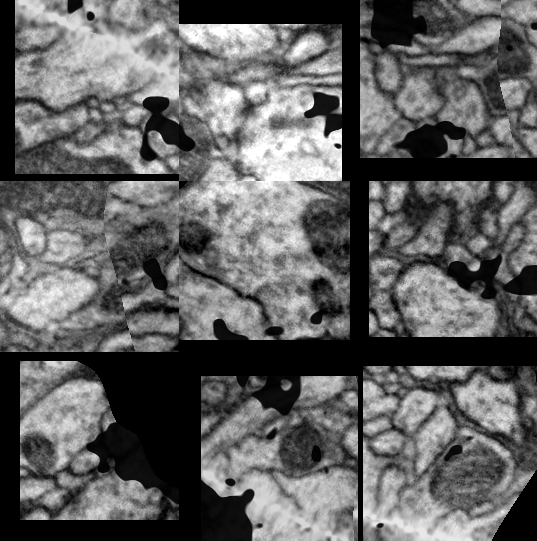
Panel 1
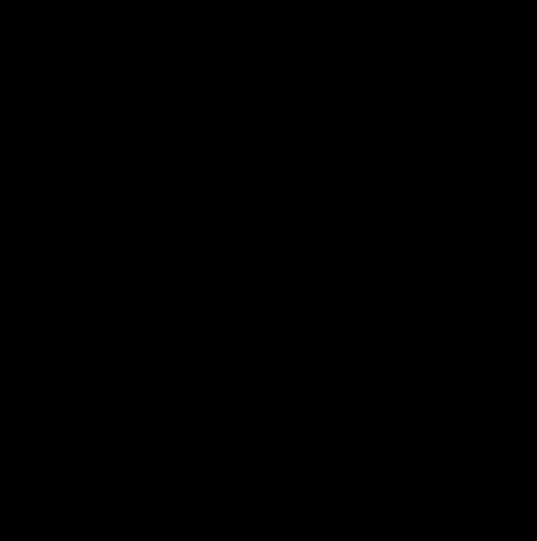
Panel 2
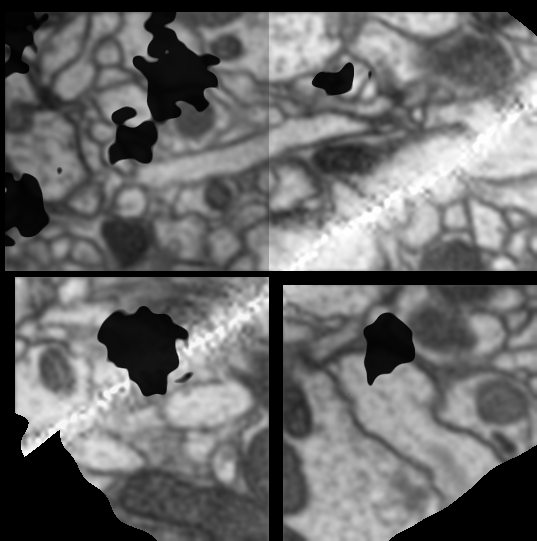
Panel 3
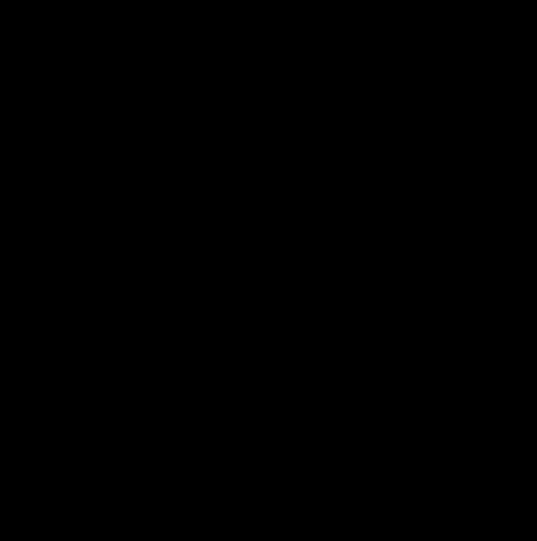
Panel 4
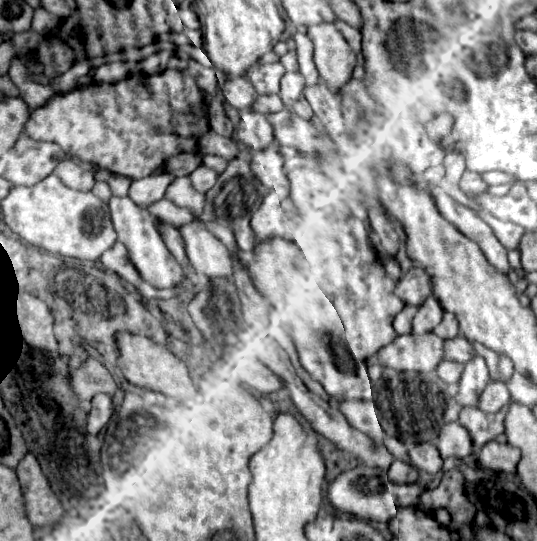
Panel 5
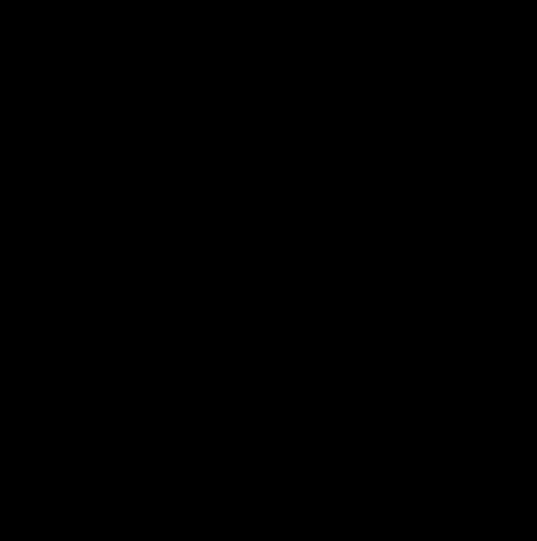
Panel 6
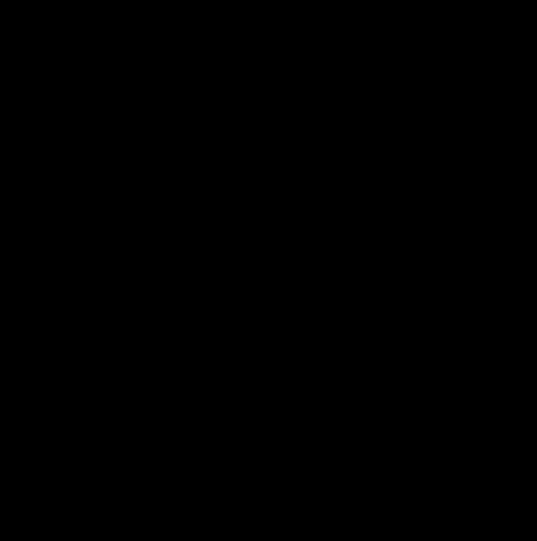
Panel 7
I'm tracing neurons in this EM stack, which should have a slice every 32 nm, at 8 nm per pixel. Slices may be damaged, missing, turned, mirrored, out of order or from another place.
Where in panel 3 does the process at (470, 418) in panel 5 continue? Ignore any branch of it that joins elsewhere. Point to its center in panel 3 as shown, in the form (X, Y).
(517, 246)

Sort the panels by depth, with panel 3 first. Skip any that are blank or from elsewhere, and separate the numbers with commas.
3, 1, 5

